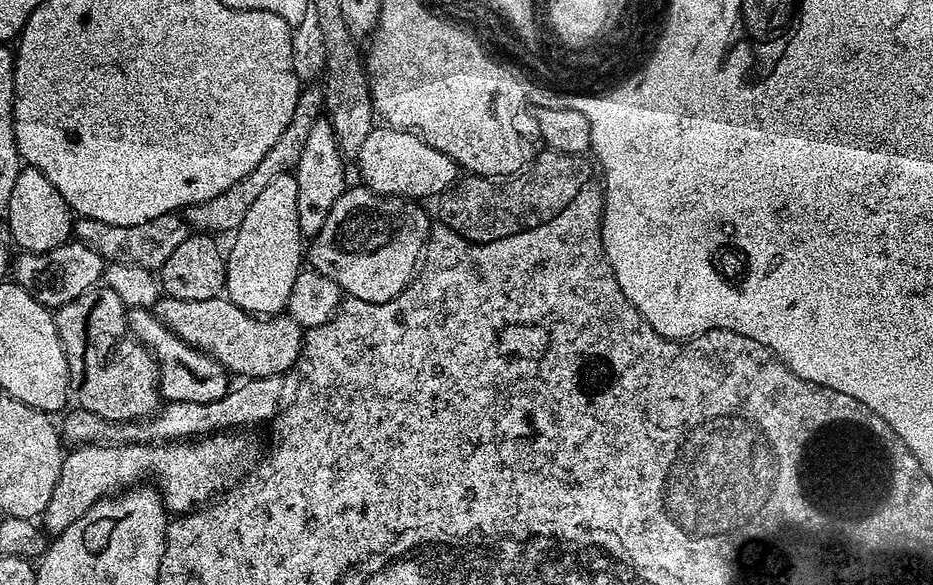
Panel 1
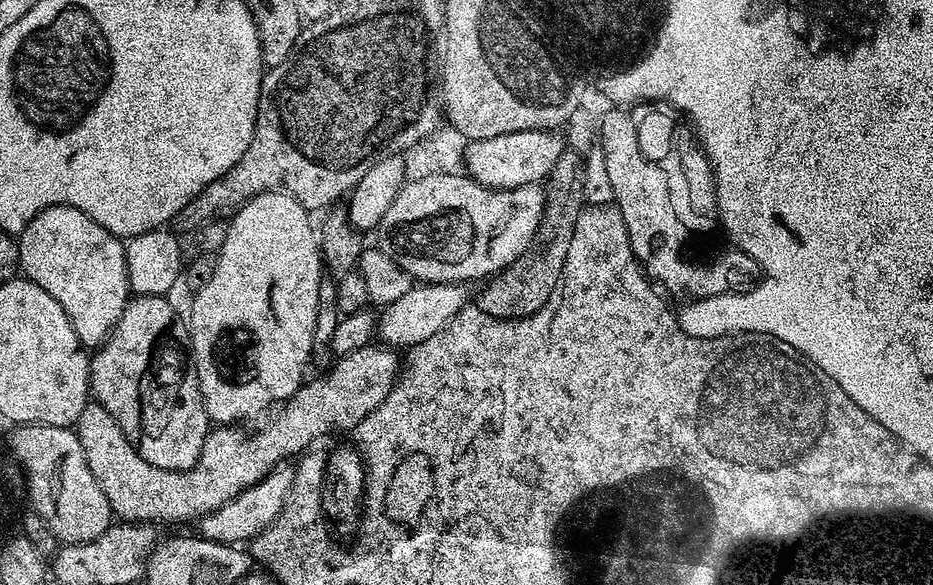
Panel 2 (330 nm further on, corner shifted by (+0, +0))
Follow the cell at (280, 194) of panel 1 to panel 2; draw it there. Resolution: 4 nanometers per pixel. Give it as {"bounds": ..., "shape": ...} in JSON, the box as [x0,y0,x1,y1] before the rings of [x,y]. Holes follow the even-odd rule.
{"bounds":[186,190,322,426],"shape":[[[277,190],[275,192],[267,192],[265,191],[261,196],[256,196],[250,202],[246,202],[237,212],[233,212],[230,219],[227,221],[228,233],[226,234],[226,240],[222,242],[222,246],[220,247],[220,251],[216,256],[216,265],[214,266],[214,278],[210,278],[210,282],[206,282],[206,286],[202,286],[201,288],[195,289],[194,295],[196,296],[192,300],[192,317],[187,317],[186,327],[188,329],[188,334],[190,337],[190,351],[192,354],[192,362],[196,366],[196,373],[198,374],[198,382],[200,383],[200,389],[202,390],[202,394],[204,395],[204,405],[208,407],[208,415],[211,417],[213,421],[217,425],[220,426],[232,426],[237,422],[236,420],[248,420],[251,416],[256,416],[259,412],[264,412],[267,410],[271,404],[279,405],[281,402],[287,402],[291,400],[292,395],[294,395],[297,390],[300,389],[300,385],[305,383],[306,375],[304,376],[304,371],[308,368],[308,359],[312,356],[312,343],[318,339],[318,333],[316,330],[316,316],[320,313],[320,305],[322,303],[322,297],[320,297],[320,272],[322,276],[322,261],[320,259],[320,250],[318,247],[318,236],[314,231],[314,224],[312,228],[312,220],[310,217],[309,209],[304,208],[301,204],[296,201],[296,199],[290,194],[286,194],[281,190]]]}

